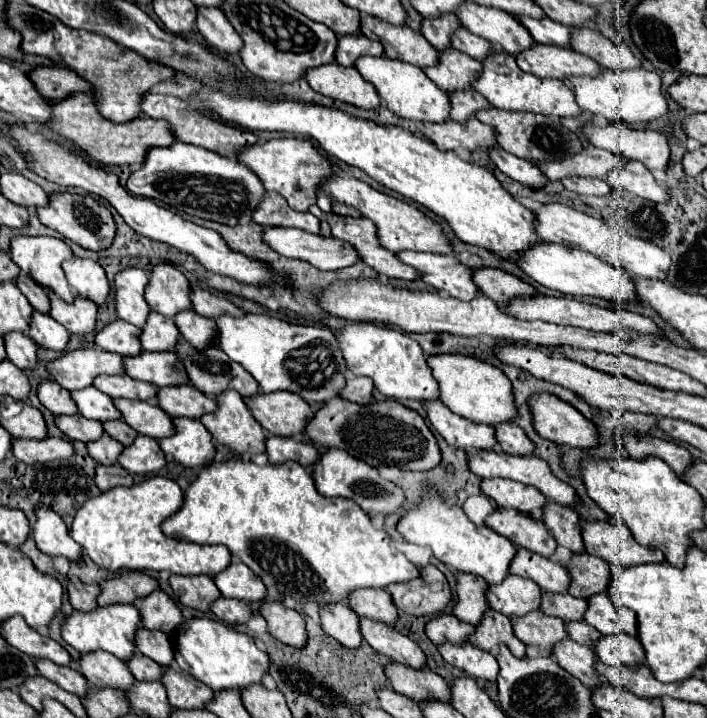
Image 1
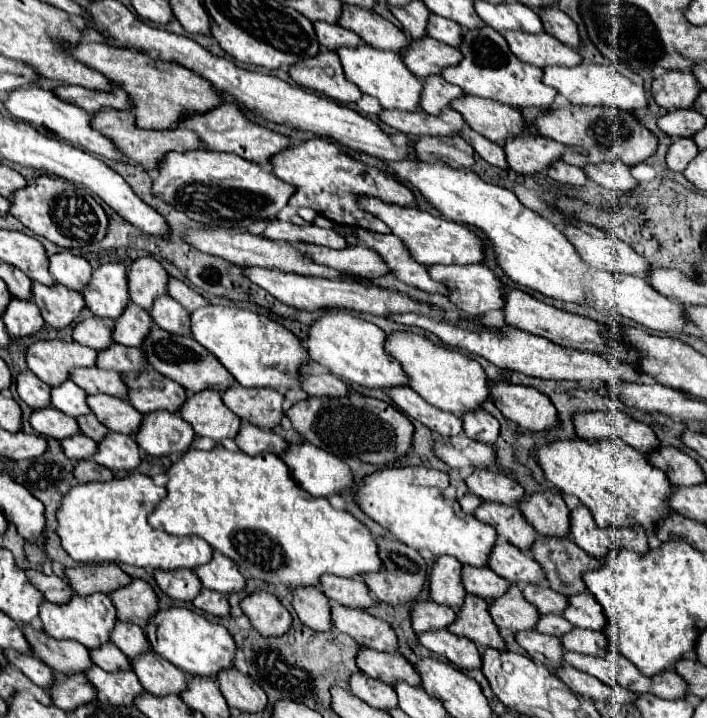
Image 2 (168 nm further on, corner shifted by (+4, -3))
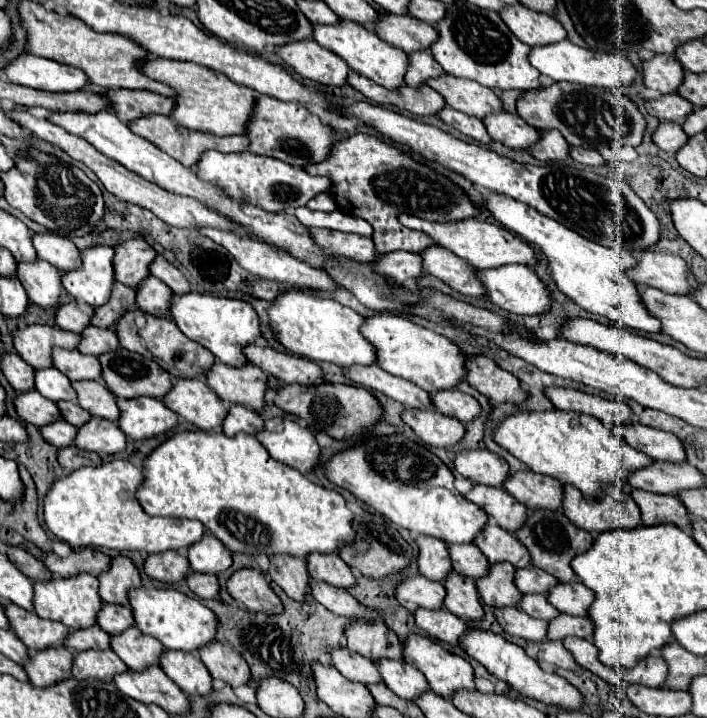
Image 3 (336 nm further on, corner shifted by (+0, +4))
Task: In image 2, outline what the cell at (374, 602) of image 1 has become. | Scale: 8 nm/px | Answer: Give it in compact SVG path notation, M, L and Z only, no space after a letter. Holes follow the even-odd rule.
M323 575L321 577L321 589L323 593L345 605L345 607L355 607L355 609L365 609L373 603L373 597L361 579L345 579L337 575Z

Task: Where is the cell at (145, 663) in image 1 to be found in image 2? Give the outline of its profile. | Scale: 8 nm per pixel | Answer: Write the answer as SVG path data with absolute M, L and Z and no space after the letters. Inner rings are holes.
M103 643L101 647L91 651L91 659L95 665L99 665L105 671L127 671L131 661L125 653L121 653L119 647L113 643Z

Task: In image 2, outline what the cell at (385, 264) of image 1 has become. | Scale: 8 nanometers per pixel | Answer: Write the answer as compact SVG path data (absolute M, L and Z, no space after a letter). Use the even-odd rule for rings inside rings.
M355 229L355 233L357 233L361 243L375 249L385 259L385 263L391 267L391 273L399 281L413 285L413 287L419 287L419 289L429 291L429 293L449 295L449 289L443 283L433 281L429 277L427 267L417 263L413 259L413 255L409 255L409 249L403 247L395 235L381 235L381 233L365 231L365 229Z

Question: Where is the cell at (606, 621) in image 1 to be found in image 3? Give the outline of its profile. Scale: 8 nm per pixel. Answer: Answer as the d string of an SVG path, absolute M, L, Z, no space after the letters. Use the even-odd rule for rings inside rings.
M581 582L557 584L557 588L553 588L553 594L549 594L547 600L559 612L571 616L589 616L589 606L593 604L593 592Z

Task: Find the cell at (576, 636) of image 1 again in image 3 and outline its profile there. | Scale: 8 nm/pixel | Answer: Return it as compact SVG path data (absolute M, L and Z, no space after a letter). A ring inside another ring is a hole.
M525 594L519 608L523 608L529 616L541 618L541 620L547 620L547 622L553 620L553 618L557 618L557 616L561 614L557 608L553 608L553 606L549 604L547 596L527 596L527 594Z

